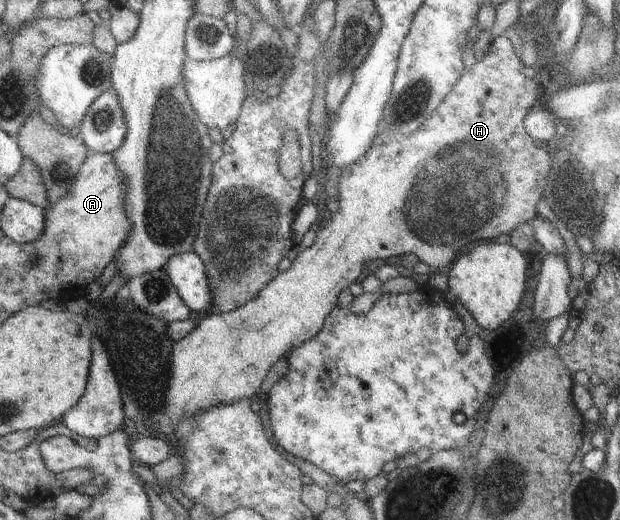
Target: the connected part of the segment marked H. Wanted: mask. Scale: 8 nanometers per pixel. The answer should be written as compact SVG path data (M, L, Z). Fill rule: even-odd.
M500 35L492 39L490 51L478 61L470 69L464 69L460 79L456 81L456 85L450 89L448 95L444 95L444 99L440 101L440 105L436 107L434 113L428 115L428 119L424 121L424 125L420 125L414 133L394 134L394 133L378 133L372 141L372 147L368 149L368 155L362 157L362 161L358 161L356 165L348 167L342 172L340 182L336 188L336 201L338 201L337 210L332 213L332 217L326 221L321 227L315 228L316 239L314 243L305 249L297 249L297 256L292 261L290 267L286 271L280 271L267 285L264 285L256 297L252 301L246 301L244 305L226 311L225 313L212 313L212 315L202 319L186 337L174 342L174 355L172 355L172 377L170 377L168 393L164 395L164 409L160 413L156 413L156 417L150 417L148 423L144 423L147 429L154 435L165 435L167 438L174 436L176 425L186 419L192 417L204 409L210 409L218 403L226 403L232 405L240 399L256 400L260 396L260 390L266 375L270 372L272 365L276 361L286 359L288 353L302 345L304 341L316 338L316 335L324 327L324 323L332 309L339 304L339 294L344 289L350 288L351 284L356 283L360 274L366 266L372 267L374 261L390 259L390 257L400 257L412 253L412 257L418 257L420 262L428 267L428 276L436 274L446 274L448 269L456 263L456 259L468 250L472 250L477 243L497 242L500 235L510 235L518 225L531 222L537 217L537 206L542 199L544 185L546 185L546 177L551 167L552 157L547 149L536 146L536 141L530 137L530 133L525 129L524 119L526 113L538 105L541 97L543 83L538 77L527 78L523 72L524 65L516 55L513 43L507 39L505 35Z

